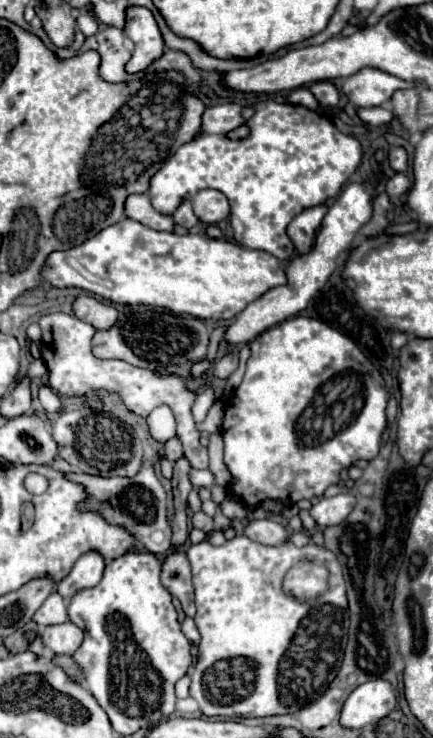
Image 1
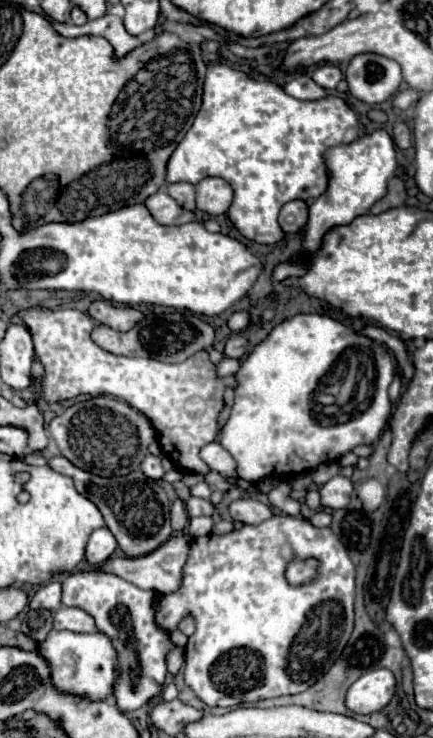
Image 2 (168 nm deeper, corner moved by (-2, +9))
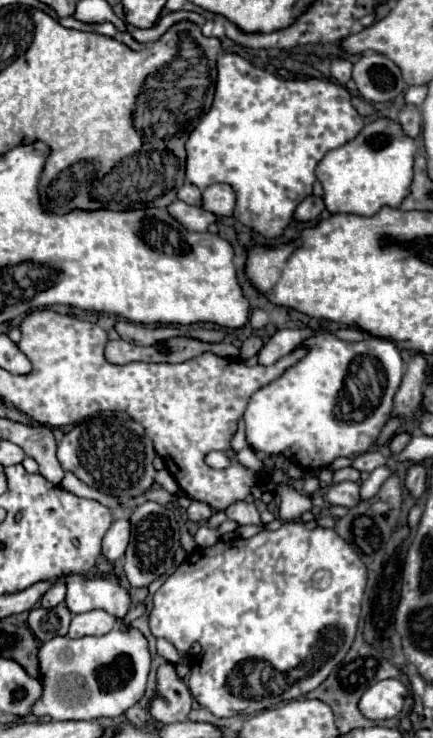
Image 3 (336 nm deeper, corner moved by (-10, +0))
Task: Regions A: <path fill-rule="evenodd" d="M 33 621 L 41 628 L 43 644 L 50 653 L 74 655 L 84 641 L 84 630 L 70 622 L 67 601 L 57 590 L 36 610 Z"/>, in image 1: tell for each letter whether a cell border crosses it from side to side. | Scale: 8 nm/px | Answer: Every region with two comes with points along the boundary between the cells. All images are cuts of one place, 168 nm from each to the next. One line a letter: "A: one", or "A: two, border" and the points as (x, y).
A: two, border (68, 619), (61, 623), (46, 625), (41, 629)

